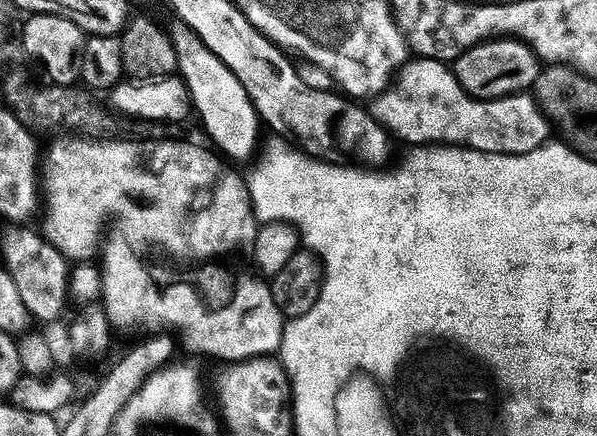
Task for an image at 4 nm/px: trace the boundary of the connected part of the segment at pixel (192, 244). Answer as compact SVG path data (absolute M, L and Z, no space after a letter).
M67 138L60 146L55 146L48 152L47 167L43 170L43 227L41 233L47 239L50 246L57 247L63 253L64 258L68 260L91 260L91 257L99 250L99 237L103 234L103 229L107 226L107 243L103 246L103 266L101 265L102 275L102 291L101 291L101 306L106 311L107 321L112 327L115 326L119 330L144 330L144 335L158 336L164 332L179 333L178 341L183 341L183 346L191 354L208 354L211 358L223 358L224 363L240 362L244 358L256 358L258 356L269 356L275 351L278 351L281 340L283 339L283 327L285 319L283 313L277 308L277 300L273 300L273 292L270 285L250 265L249 267L243 263L243 249L250 247L255 241L255 231L257 229L257 219L255 213L251 210L251 197L247 191L247 183L242 173L238 174L235 170L223 170L223 166L219 163L220 155L218 153L210 154L203 146L194 146L191 142L130 142L127 138L107 138L104 142L90 142L87 138Z

